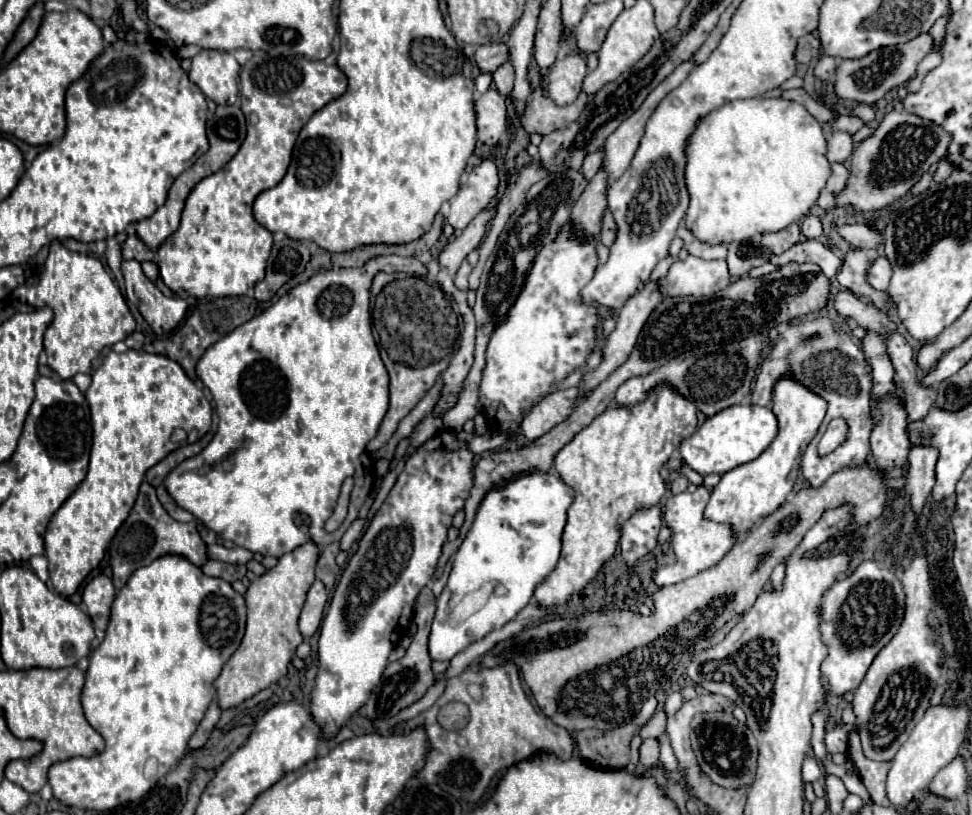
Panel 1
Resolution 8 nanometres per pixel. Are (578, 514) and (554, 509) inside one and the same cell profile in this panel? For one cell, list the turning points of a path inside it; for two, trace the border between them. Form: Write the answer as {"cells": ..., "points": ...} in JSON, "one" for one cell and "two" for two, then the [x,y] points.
{"cells":"two","points":[[537,587],[545,581],[557,566],[562,549],[562,534],[565,530],[567,511],[575,498],[573,489],[553,469]]}

